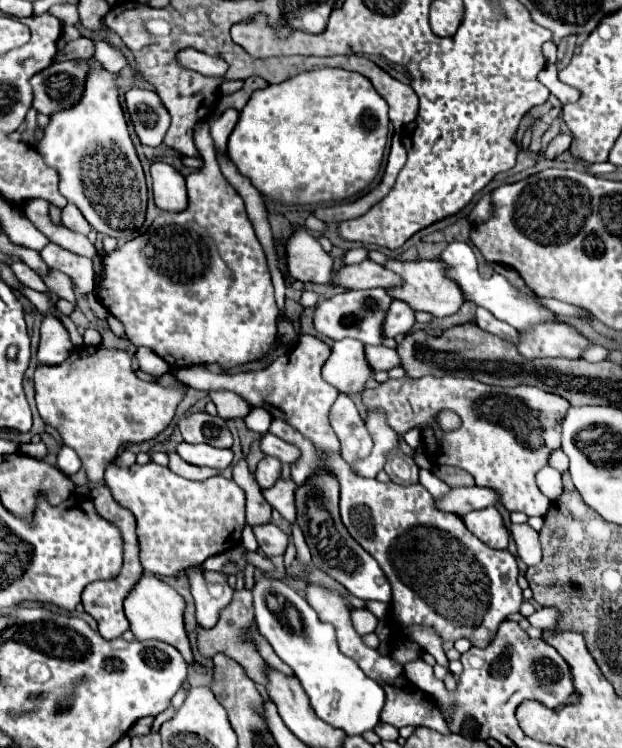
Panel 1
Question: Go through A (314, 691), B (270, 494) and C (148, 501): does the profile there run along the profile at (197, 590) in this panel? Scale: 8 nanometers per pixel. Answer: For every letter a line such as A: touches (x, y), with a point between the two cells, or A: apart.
A: apart
B: apart
C: touches (193, 565)

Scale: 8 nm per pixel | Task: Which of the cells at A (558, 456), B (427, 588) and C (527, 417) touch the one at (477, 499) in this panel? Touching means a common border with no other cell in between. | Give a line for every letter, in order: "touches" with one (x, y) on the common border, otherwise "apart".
A: apart
B: touches (446, 510)
C: touches (491, 488)

